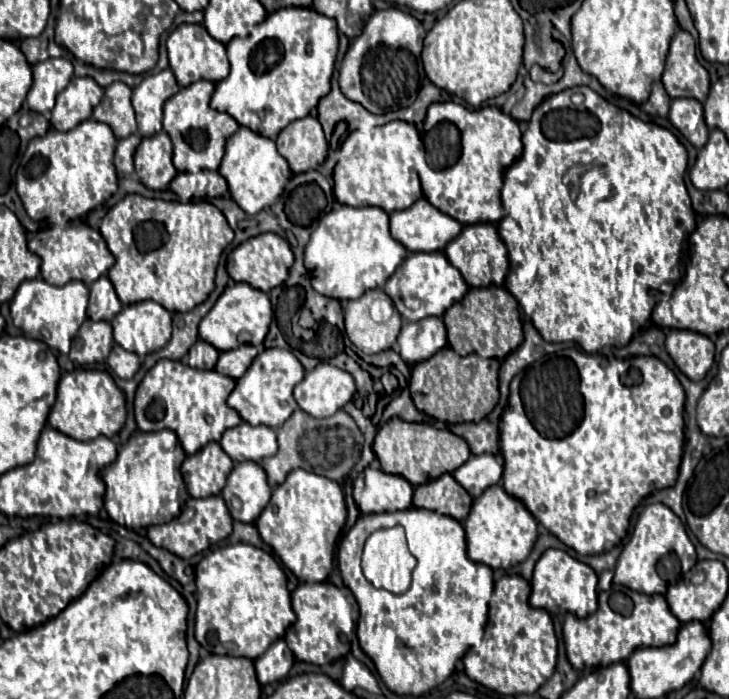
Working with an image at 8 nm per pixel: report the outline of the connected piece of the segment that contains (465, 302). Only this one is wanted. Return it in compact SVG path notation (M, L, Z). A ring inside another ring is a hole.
M470 288L468 294L442 316L448 330L448 346L460 356L478 356L482 360L498 360L498 364L514 352L522 342L518 300L504 288Z

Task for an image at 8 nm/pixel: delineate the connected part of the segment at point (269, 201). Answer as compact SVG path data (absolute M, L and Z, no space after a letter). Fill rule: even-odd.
M244 126L234 136L228 138L226 152L224 152L218 172L226 178L228 190L232 194L234 202L250 216L276 204L280 194L284 192L288 178L292 176L288 162L278 154L274 140L258 136L256 132L252 132L250 128L244 128Z

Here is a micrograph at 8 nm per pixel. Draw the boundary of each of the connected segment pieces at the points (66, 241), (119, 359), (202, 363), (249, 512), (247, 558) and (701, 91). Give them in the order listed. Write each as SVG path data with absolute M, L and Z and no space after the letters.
M84 220L68 222L64 226L48 226L48 228L38 230L36 234L30 236L28 250L32 254L40 256L42 278L54 286L62 286L70 280L80 280L86 286L90 286L94 280L104 276L110 270L110 266L114 264L114 254L108 250L100 232L90 228Z
M116 344L116 346L112 348L110 356L108 356L108 366L110 366L110 370L114 370L120 378L130 380L130 378L138 372L138 368L140 368L140 358L138 358L136 354L132 354L132 352L128 352L128 350L124 350L122 346Z
M198 340L188 352L188 356L190 356L188 364L198 370L214 370L214 366L218 362L218 354L220 352L214 346L206 344L204 340Z
M256 462L234 464L228 482L222 490L222 498L234 520L252 524L270 500L270 486L266 472Z
M226 544L216 548L196 566L195 584L198 598L195 638L212 654L256 660L296 620L282 568L272 554L256 546Z
M678 30L672 38L662 84L670 98L694 98L702 104L708 98L710 78L696 58L696 42L686 30Z

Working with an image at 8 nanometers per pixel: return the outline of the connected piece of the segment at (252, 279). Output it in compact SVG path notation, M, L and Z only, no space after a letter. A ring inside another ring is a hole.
M260 234L256 238L246 240L244 244L240 244L238 248L234 248L228 256L228 274L234 282L246 282L252 288L258 288L262 292L270 292L272 288L280 286L286 278L288 278L288 270L294 262L294 254L290 250L290 244L280 238L278 234Z

